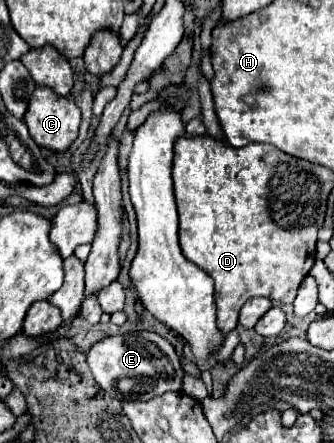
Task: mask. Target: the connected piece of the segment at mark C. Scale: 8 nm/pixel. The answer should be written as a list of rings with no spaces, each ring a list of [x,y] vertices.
[[[36,87],[24,117],[24,123],[28,125],[28,131],[32,135],[32,139],[46,149],[52,151],[66,151],[74,139],[78,137],[78,127],[80,127],[80,109],[76,107],[76,103],[68,97],[60,97],[54,91],[50,91],[48,87]]]

